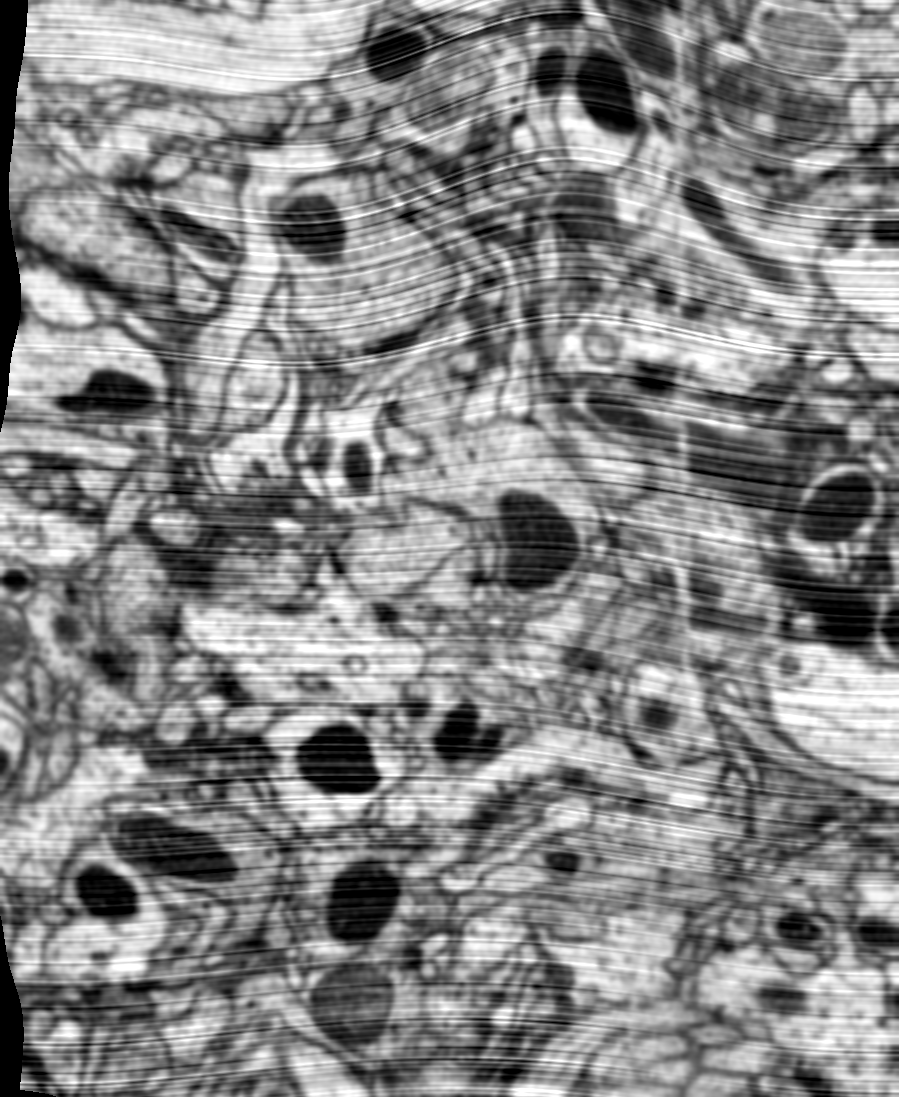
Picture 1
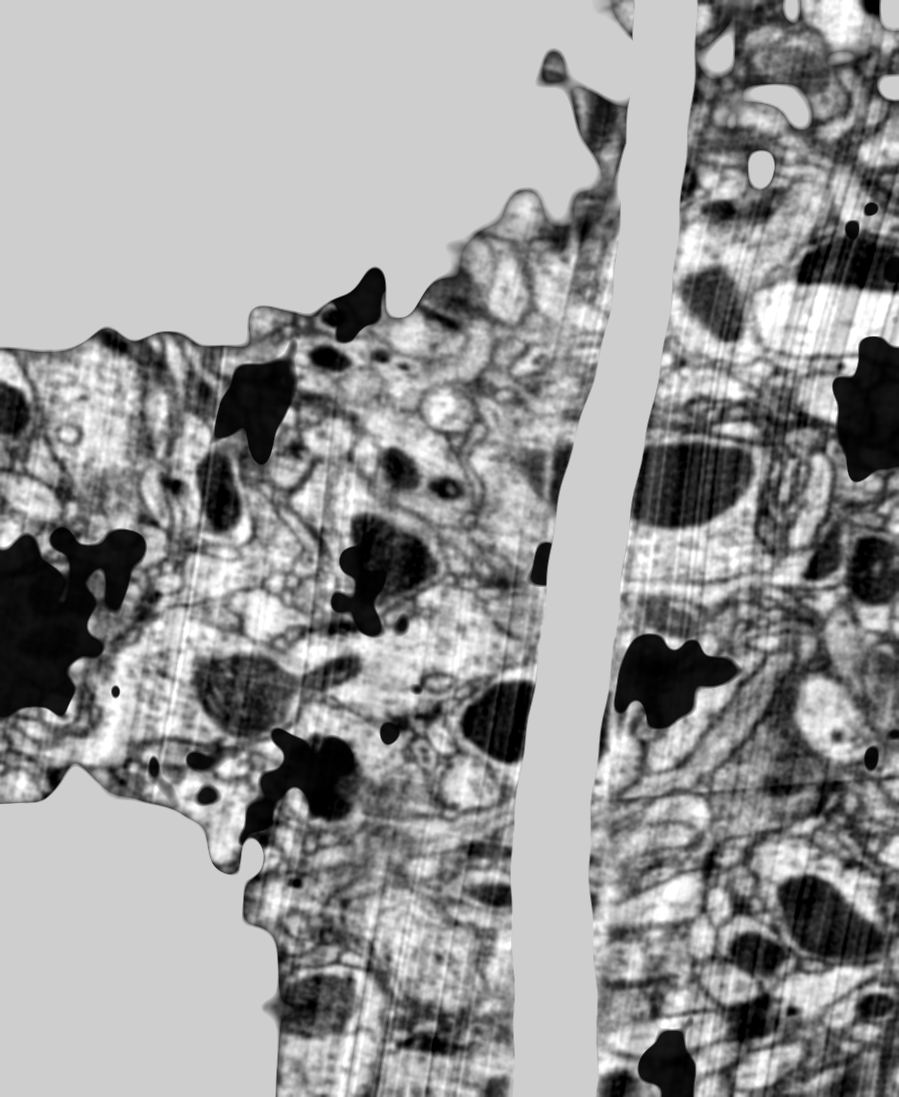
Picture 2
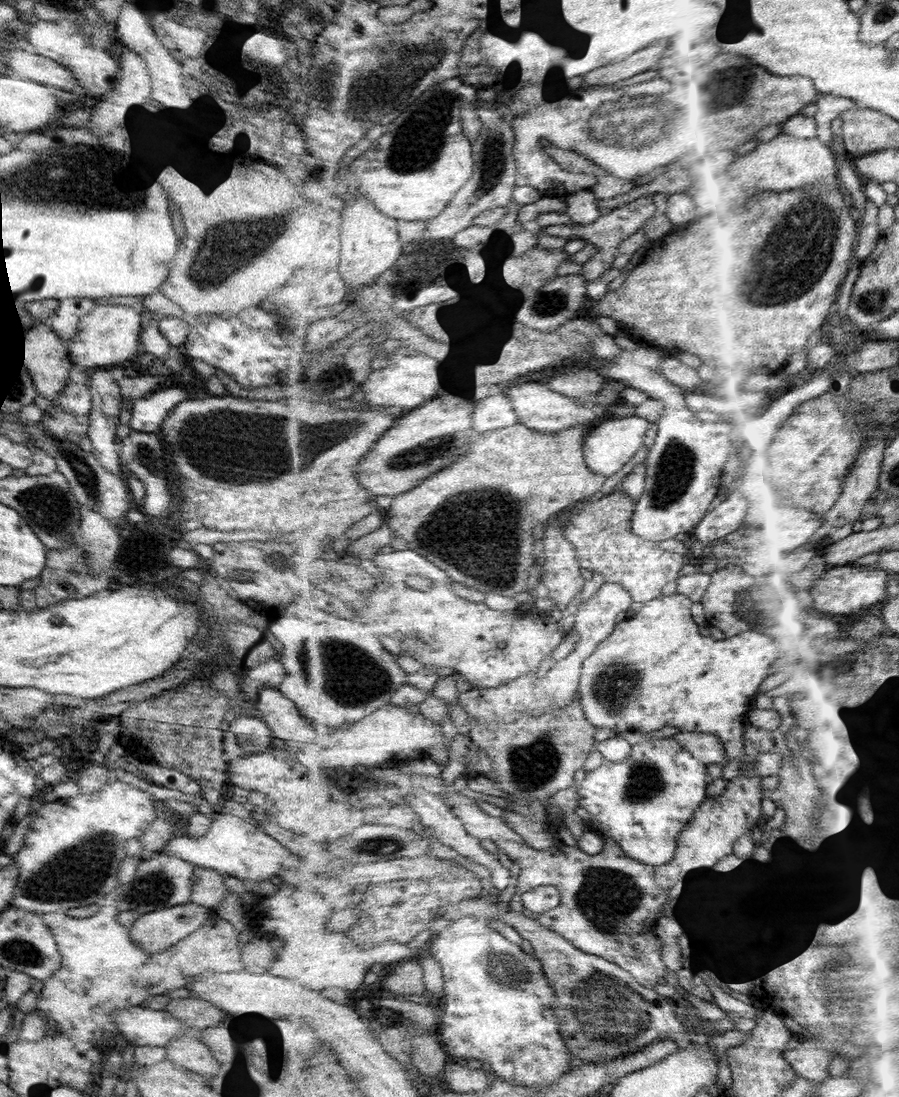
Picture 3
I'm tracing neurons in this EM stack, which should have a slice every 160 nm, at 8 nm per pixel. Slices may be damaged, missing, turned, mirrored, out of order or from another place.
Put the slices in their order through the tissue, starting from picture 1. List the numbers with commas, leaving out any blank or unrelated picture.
1, 3, 2

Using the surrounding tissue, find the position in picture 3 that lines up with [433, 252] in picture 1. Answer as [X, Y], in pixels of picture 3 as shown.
[627, 270]

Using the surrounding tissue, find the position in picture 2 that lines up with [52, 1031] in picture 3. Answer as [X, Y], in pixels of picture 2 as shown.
[826, 1082]

